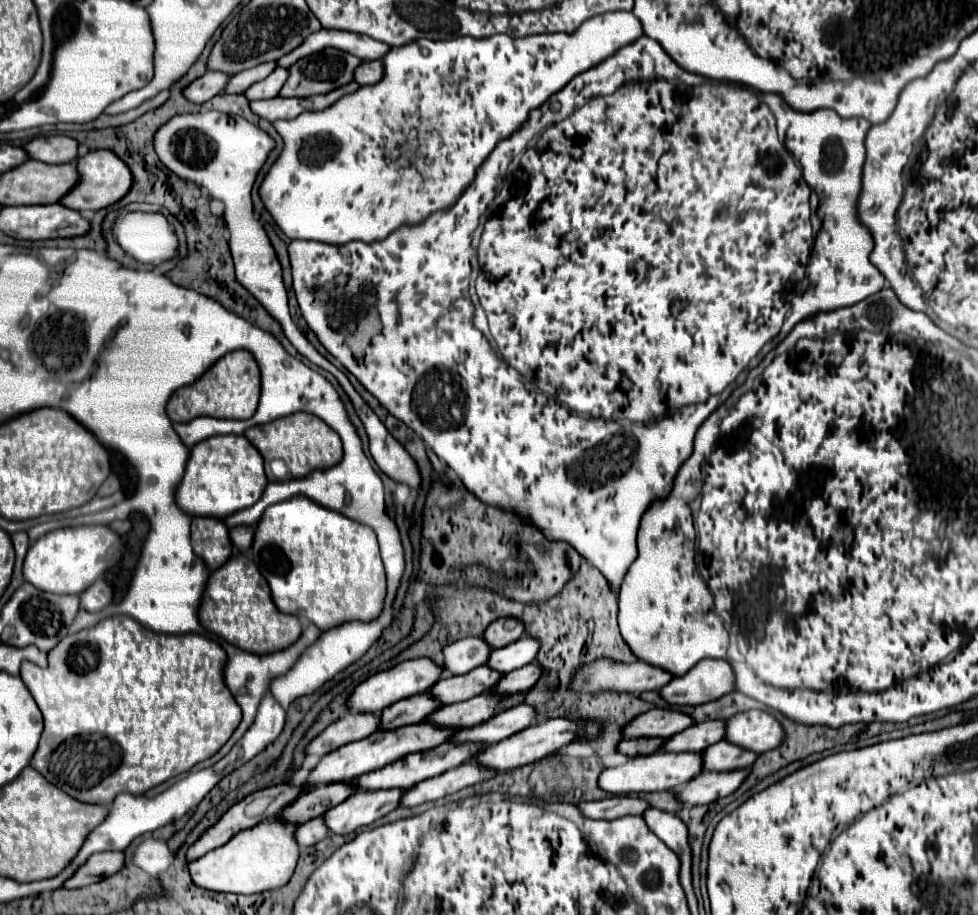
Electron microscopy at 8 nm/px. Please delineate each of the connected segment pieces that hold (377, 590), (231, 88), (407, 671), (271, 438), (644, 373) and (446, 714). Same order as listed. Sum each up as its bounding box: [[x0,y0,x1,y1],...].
[[252,495,386,631],[224,63,276,93],[346,659,442,713],[244,413,342,481],[288,35,886,589],[426,693,526,729]]

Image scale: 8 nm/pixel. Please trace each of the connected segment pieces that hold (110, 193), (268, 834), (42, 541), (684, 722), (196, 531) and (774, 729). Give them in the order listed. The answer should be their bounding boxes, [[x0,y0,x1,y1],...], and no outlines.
[[60,151,132,211],[190,819,298,895],[22,525,122,595],[622,709,692,739],[192,517,232,571],[726,711,784,753]]

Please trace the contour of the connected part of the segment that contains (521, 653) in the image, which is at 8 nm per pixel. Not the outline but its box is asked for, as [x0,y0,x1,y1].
[486,637,538,675]

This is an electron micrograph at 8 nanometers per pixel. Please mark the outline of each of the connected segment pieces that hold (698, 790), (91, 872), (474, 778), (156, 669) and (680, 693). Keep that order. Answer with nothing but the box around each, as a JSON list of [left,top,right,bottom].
[[676,769,748,805],[64,851,124,887],[400,761,496,807],[20,615,242,805],[660,659,734,705]]

